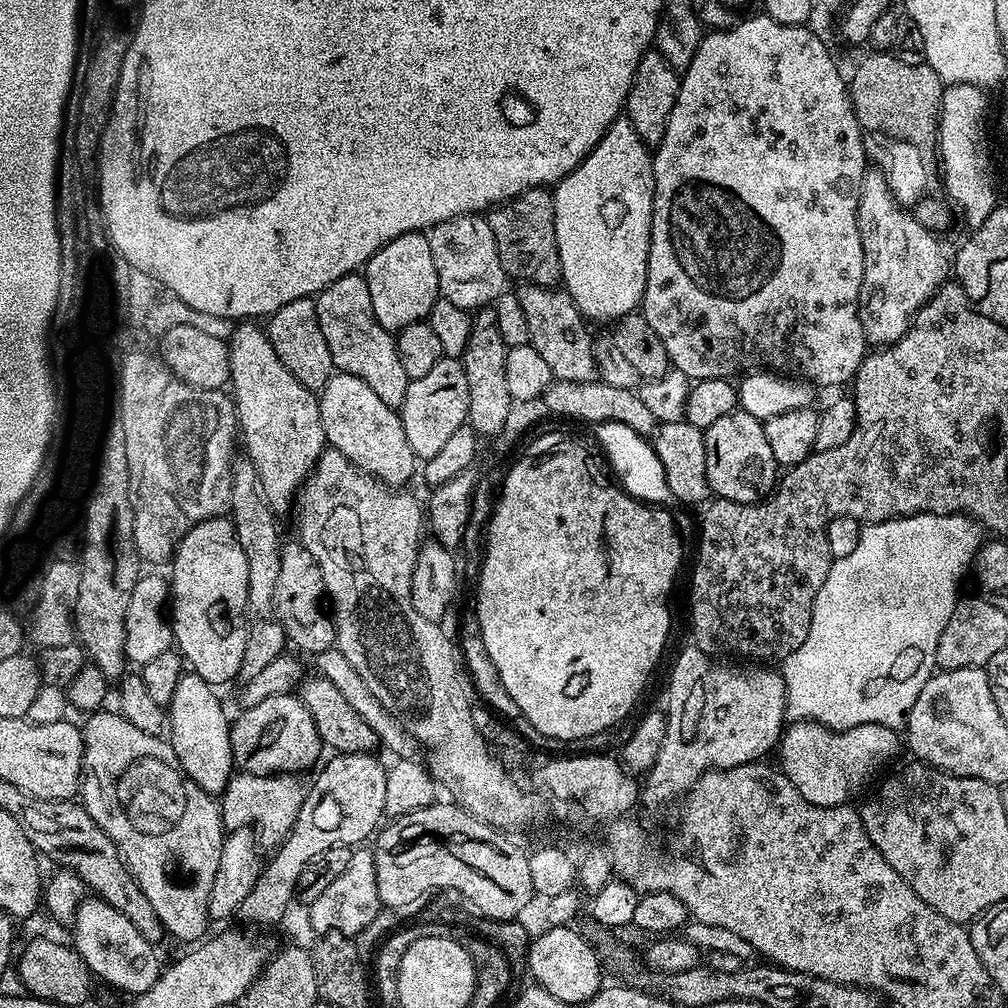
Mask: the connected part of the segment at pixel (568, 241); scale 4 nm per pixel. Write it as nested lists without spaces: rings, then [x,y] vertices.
[[[618,118],[615,123],[608,128],[608,133],[600,140],[595,151],[583,161],[571,175],[565,177],[559,184],[555,185],[556,201],[550,204],[554,217],[554,239],[556,241],[556,251],[560,254],[560,265],[564,271],[562,277],[563,287],[576,304],[576,309],[580,315],[592,320],[612,320],[619,322],[626,316],[631,316],[641,307],[644,291],[648,282],[648,255],[652,249],[652,203],[656,197],[656,176],[652,172],[652,162],[654,156],[650,151],[649,145],[645,144],[644,139],[636,132],[632,121],[627,118]]]

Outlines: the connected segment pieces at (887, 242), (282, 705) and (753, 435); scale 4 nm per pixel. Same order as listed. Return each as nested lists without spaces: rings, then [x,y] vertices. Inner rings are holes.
[[[875,166],[869,167],[860,187],[858,230],[862,234],[864,247],[864,290],[860,298],[860,321],[864,327],[864,339],[872,346],[887,346],[906,335],[916,313],[940,291],[941,284],[950,276],[950,256],[944,253],[940,245],[941,237],[911,214],[907,207],[894,198],[884,173]]]
[[[289,694],[287,696],[268,696],[262,702],[253,704],[246,707],[244,713],[240,717],[233,719],[231,721],[230,727],[232,730],[232,759],[234,761],[235,767],[239,769],[240,772],[249,772],[251,776],[275,776],[277,774],[296,774],[301,770],[299,768],[308,768],[316,759],[320,756],[320,751],[322,751],[322,745],[320,742],[320,735],[318,730],[314,726],[314,718],[310,714],[310,710],[304,705],[303,699],[299,695]]]
[[[743,410],[731,412],[704,429],[704,441],[708,487],[719,499],[735,504],[758,504],[772,495],[778,484],[778,465],[770,442],[766,442],[761,420]]]

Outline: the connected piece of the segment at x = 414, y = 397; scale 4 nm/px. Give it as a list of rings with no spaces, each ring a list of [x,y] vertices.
[[[441,362],[432,371],[413,379],[402,407],[405,434],[421,461],[438,454],[454,432],[468,419],[468,379],[459,363]]]

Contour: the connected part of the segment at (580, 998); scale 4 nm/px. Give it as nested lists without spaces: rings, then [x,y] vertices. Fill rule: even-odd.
[[[548,926],[543,929],[545,931],[540,937],[533,939],[528,946],[528,958],[526,968],[532,971],[532,976],[539,987],[545,988],[550,994],[554,994],[554,998],[558,998],[562,1002],[566,1002],[570,1006],[576,1004],[584,1004],[587,1000],[592,1000],[596,996],[596,991],[600,988],[600,960],[596,957],[594,949],[588,945],[587,940],[579,936],[572,929],[572,926]]]

